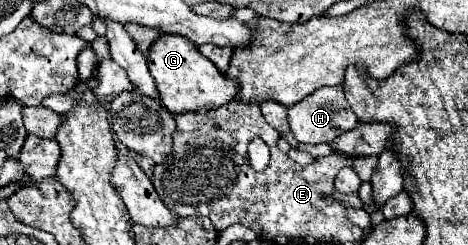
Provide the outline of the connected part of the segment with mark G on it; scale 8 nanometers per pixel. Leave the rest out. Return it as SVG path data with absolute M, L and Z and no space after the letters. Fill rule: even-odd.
M161 34L153 42L153 46L149 50L149 72L155 80L163 106L171 114L217 110L219 106L231 102L239 92L239 82L235 78L221 74L217 70L217 66L211 64L197 50L197 46L193 46L193 42L187 42L187 38L183 38L179 34Z

